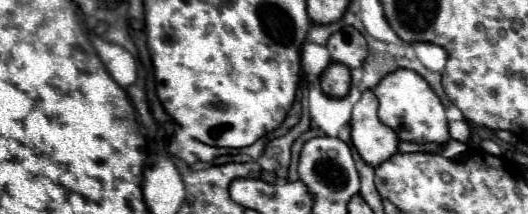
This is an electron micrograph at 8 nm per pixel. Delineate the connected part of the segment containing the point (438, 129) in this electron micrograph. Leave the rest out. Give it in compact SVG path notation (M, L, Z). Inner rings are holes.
M399 68L391 74L387 74L375 88L375 96L379 98L379 120L395 128L395 134L399 140L415 142L415 144L439 144L443 146L449 142L449 122L445 114L445 106L433 92L433 88L427 84L427 80L407 68Z

